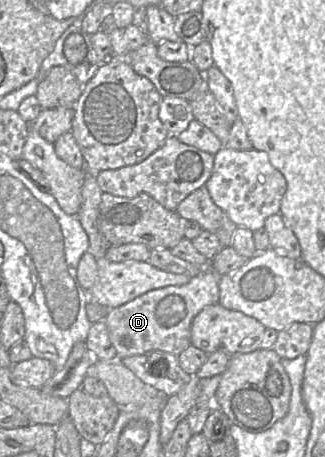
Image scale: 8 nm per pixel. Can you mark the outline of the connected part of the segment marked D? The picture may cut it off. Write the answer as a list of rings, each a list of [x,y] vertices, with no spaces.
[[[209,269],[202,271],[181,286],[151,290],[134,300],[110,309],[103,320],[108,328],[118,359],[151,351],[164,351],[178,356],[190,345],[191,324],[205,307],[219,301],[219,277]]]

